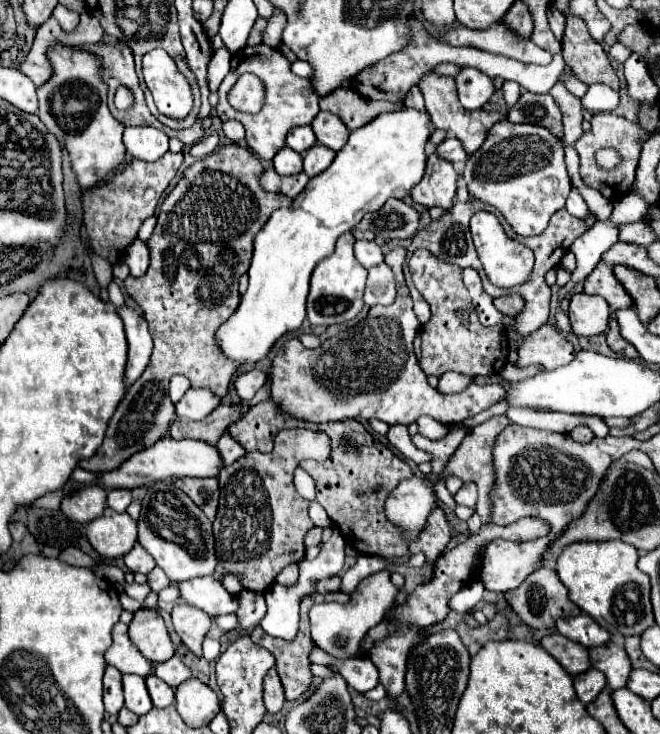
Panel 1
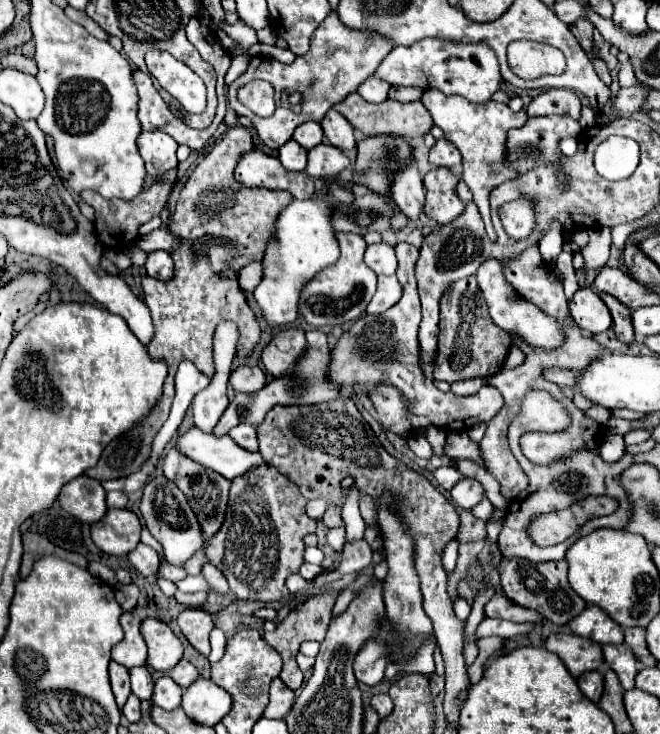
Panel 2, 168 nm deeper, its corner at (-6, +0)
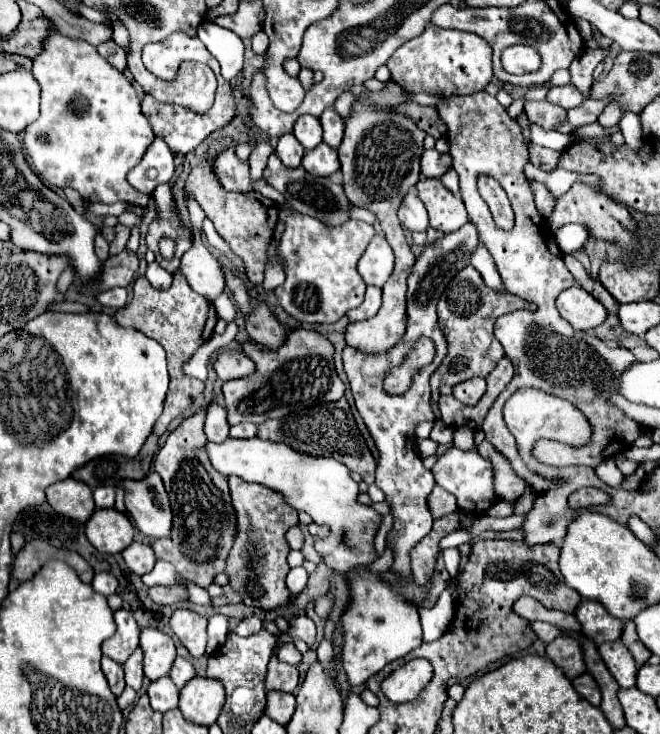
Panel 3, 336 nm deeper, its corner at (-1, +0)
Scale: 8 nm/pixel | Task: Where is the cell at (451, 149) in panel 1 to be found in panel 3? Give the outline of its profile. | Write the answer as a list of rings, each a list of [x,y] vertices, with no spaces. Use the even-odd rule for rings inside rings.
[[[427,149],[421,157],[421,175],[439,179],[447,169],[451,169],[451,157],[435,149]]]

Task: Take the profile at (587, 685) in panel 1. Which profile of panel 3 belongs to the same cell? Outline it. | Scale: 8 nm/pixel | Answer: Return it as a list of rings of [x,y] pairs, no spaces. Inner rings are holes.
[[[583,673],[583,675],[575,677],[575,679],[573,679],[573,687],[575,687],[575,691],[579,691],[579,695],[581,695],[583,699],[587,699],[591,705],[599,707],[599,703],[601,703],[601,693],[599,693],[599,687],[597,687],[595,679],[593,679],[589,673]]]

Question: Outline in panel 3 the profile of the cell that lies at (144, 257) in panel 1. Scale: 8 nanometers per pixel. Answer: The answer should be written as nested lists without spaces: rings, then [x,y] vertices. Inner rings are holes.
[[[151,263],[147,267],[147,273],[145,277],[149,279],[149,283],[155,287],[155,289],[169,289],[171,287],[171,273],[167,273],[163,267],[159,267],[159,263]]]

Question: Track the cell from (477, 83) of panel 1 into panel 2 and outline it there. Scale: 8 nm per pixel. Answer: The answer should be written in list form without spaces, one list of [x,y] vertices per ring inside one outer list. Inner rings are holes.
[[[426,39],[410,47],[396,45],[378,65],[374,77],[390,85],[418,85],[424,89],[436,87],[444,95],[462,95],[472,103],[486,103],[500,87],[502,75],[492,49],[480,43],[456,45],[450,41]]]

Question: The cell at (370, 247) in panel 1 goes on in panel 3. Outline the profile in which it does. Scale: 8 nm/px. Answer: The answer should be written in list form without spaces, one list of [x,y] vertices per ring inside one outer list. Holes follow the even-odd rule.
[[[383,235],[373,237],[363,257],[359,259],[357,271],[367,285],[375,287],[383,287],[383,283],[389,279],[393,273],[393,251]]]

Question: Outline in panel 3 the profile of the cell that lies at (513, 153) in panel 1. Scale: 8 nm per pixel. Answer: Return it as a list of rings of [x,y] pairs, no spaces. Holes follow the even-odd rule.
[[[543,99],[543,101],[525,101],[525,113],[527,113],[529,121],[541,125],[543,129],[551,129],[551,127],[555,127],[555,121],[559,121],[559,117],[563,117],[565,109]]]

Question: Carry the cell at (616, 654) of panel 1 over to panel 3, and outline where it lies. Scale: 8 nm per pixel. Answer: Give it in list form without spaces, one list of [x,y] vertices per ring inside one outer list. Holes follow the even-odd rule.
[[[621,641],[613,643],[601,643],[599,645],[599,655],[603,657],[607,669],[611,675],[617,679],[617,683],[627,689],[635,687],[635,677],[637,677],[637,663],[631,657],[631,653],[625,649]]]

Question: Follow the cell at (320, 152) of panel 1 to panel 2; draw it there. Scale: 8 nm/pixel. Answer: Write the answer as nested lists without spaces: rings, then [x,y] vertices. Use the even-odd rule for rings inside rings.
[[[320,143],[308,151],[306,171],[314,179],[328,179],[328,177],[334,177],[340,171],[344,171],[348,165],[350,165],[350,161],[344,155],[344,151],[336,149],[330,143]],[[318,173],[330,173],[330,175],[318,175]]]

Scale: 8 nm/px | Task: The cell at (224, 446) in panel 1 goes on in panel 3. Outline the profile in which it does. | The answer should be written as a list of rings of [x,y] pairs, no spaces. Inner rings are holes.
[[[239,423],[239,425],[231,427],[229,435],[239,437],[239,439],[251,439],[251,437],[255,437],[255,431],[257,431],[257,427],[253,423]]]

